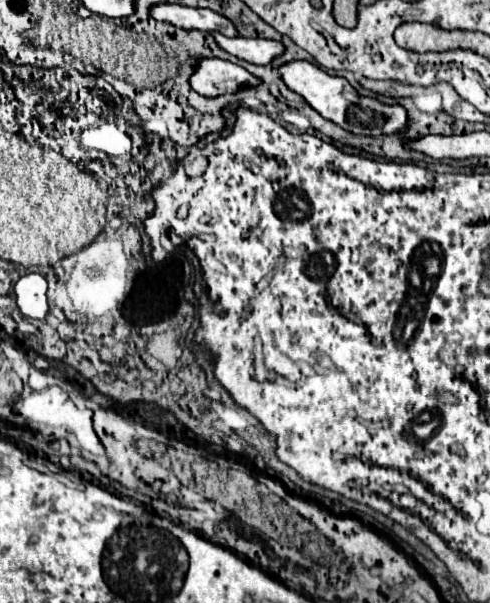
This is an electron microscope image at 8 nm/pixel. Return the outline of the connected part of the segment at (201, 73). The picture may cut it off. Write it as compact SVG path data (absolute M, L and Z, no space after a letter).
M203 59L191 77L191 87L203 97L219 97L237 93L245 87L257 87L259 77L253 77L245 67L223 59Z

